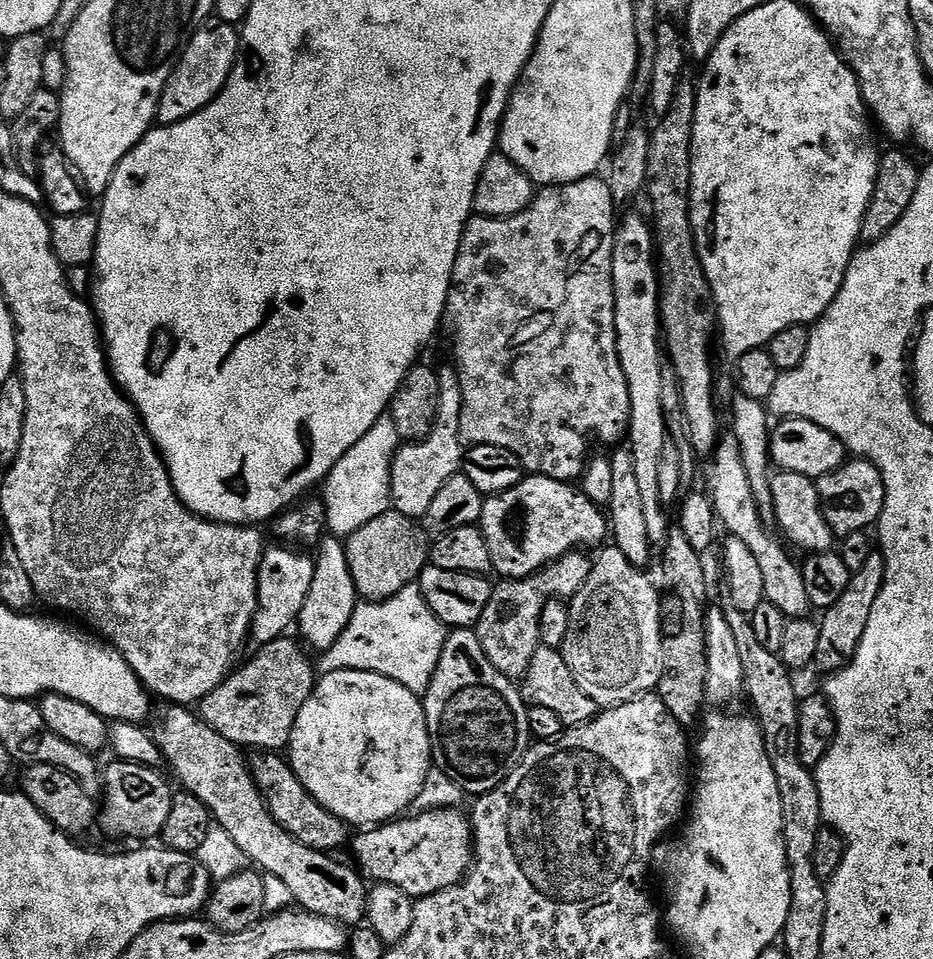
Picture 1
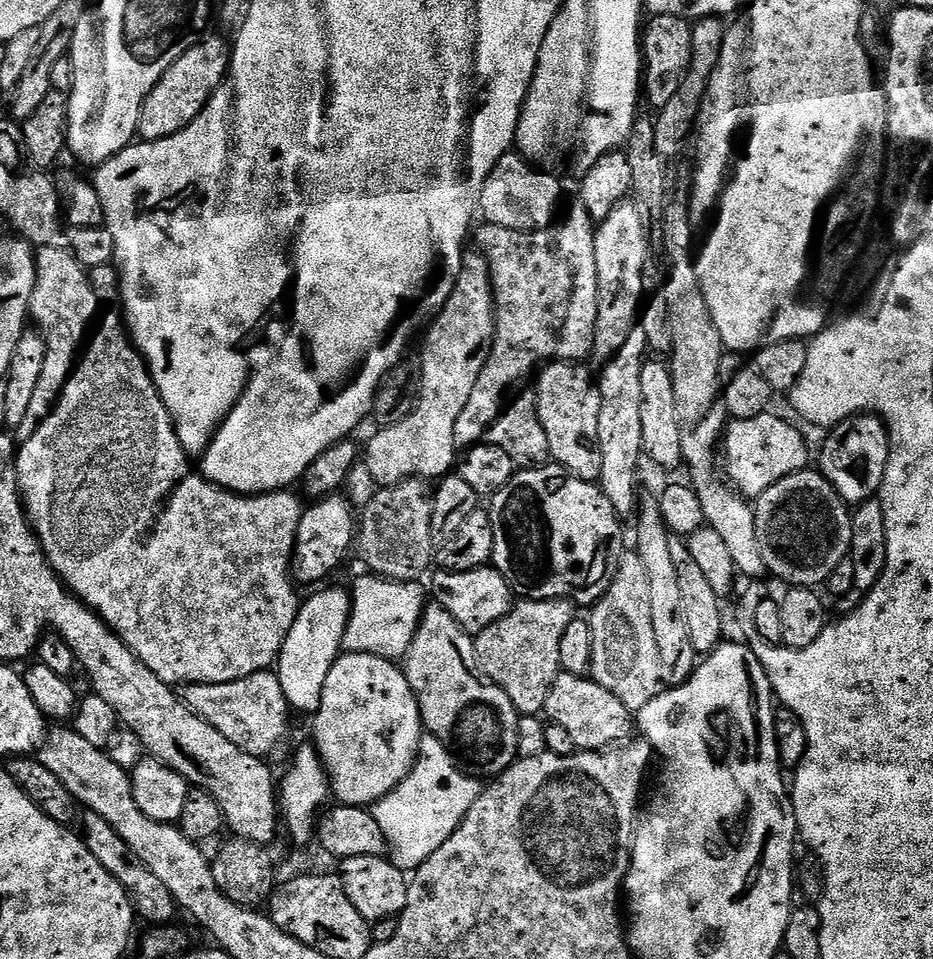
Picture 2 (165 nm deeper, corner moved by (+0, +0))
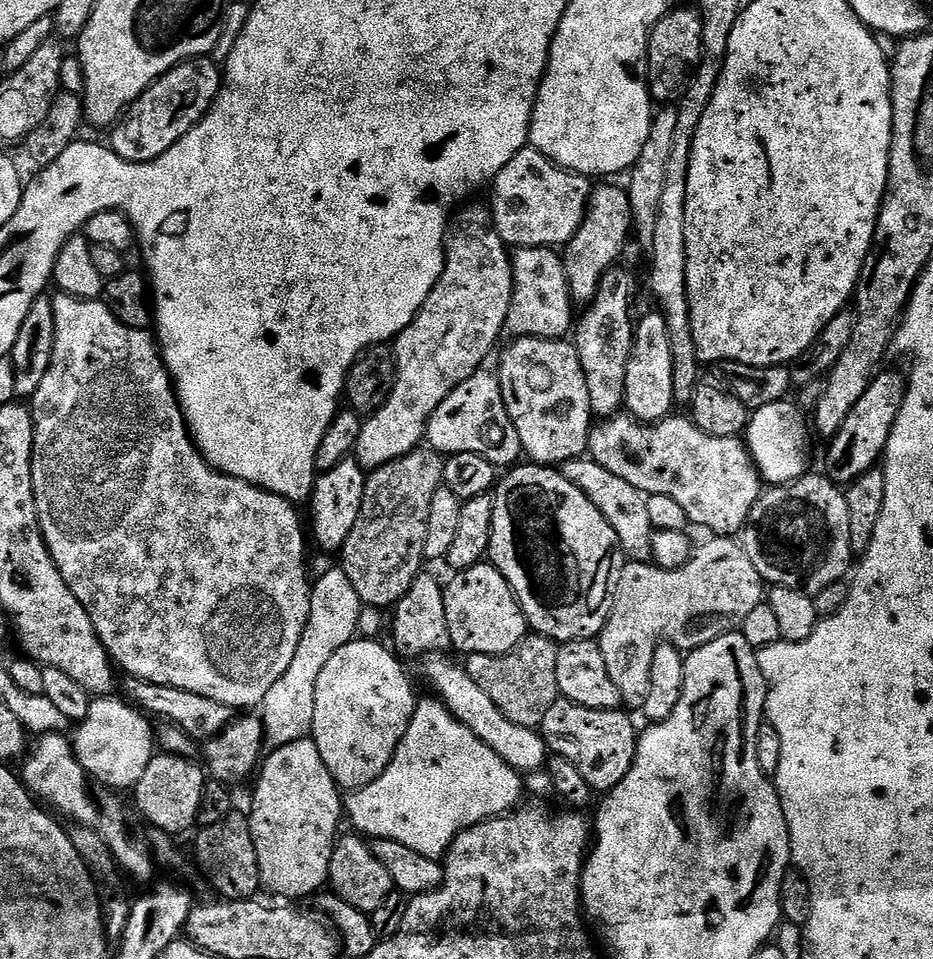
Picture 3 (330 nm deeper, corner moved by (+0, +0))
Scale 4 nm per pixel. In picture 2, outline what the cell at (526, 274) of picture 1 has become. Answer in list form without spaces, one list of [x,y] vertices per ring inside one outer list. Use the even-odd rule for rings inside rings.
[[[579,202],[573,203],[573,208],[565,214],[564,220],[562,216],[562,218],[549,224],[548,227],[539,228],[537,232],[519,232],[518,230],[506,229],[505,226],[492,225],[487,222],[481,223],[481,225],[481,228],[478,229],[479,227],[477,227],[474,232],[474,240],[476,236],[475,247],[488,263],[488,270],[492,279],[492,301],[496,307],[496,325],[494,326],[492,345],[488,351],[488,357],[482,366],[482,374],[478,374],[478,382],[474,382],[474,391],[470,393],[470,402],[466,402],[466,410],[462,410],[462,414],[454,426],[454,438],[461,449],[470,448],[473,444],[489,444],[490,446],[498,446],[498,450],[506,450],[506,454],[510,454],[510,458],[517,466],[540,466],[549,459],[548,443],[536,413],[536,401],[530,391],[530,385],[533,383],[538,369],[545,362],[584,362],[584,359],[587,361],[592,355],[594,330],[596,329],[598,316],[598,270],[594,266],[596,229],[594,222],[586,214],[586,210]]]

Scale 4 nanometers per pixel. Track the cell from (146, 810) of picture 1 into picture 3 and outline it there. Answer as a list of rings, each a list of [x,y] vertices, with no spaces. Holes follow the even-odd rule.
[[[156,754],[143,771],[142,778],[138,779],[134,789],[136,808],[153,824],[151,827],[155,831],[166,832],[176,838],[179,837],[179,832],[191,833],[197,827],[196,819],[202,806],[206,772],[196,762],[187,756]]]

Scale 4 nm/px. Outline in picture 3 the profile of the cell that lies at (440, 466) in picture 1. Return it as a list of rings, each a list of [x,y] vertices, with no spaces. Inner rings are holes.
[[[469,203],[467,206],[464,206],[469,206],[469,208],[461,207],[448,225],[448,234],[444,237],[444,269],[442,270],[442,278],[438,278],[438,282],[434,286],[430,298],[426,298],[426,302],[422,306],[422,310],[418,310],[414,322],[410,322],[410,326],[406,326],[406,330],[402,330],[396,335],[394,351],[396,353],[398,378],[394,382],[394,390],[390,394],[390,398],[386,398],[386,406],[382,406],[382,410],[378,410],[373,416],[369,416],[364,420],[362,434],[358,434],[358,446],[354,453],[354,459],[356,459],[361,468],[365,470],[386,466],[390,462],[394,462],[394,458],[402,458],[406,454],[413,452],[416,448],[421,447],[421,445],[425,443],[428,435],[428,420],[434,414],[434,410],[438,410],[438,406],[442,406],[442,402],[446,402],[448,395],[451,394],[459,384],[466,382],[466,378],[470,378],[470,374],[474,374],[474,370],[478,370],[478,366],[482,366],[482,362],[487,356],[493,355],[495,348],[492,347],[495,346],[496,339],[501,339],[504,323],[510,310],[510,302],[512,301],[512,257],[509,246],[504,244],[502,238],[499,237],[495,220],[492,217],[491,207],[484,205],[483,208],[480,204],[471,204],[472,203]]]

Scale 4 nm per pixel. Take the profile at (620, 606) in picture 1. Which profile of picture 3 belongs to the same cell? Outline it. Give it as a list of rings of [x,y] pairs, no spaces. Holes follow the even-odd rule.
[[[727,536],[708,539],[712,540],[701,548],[699,545],[678,570],[667,572],[652,562],[628,562],[621,567],[616,591],[612,593],[612,613],[598,643],[606,671],[629,709],[643,709],[646,694],[650,694],[650,662],[654,662],[654,650],[662,642],[660,632],[676,632],[677,641],[688,640],[692,636],[688,627],[700,619],[716,620],[721,616],[739,622],[765,603],[765,581],[761,580],[754,562],[750,562],[743,543]]]

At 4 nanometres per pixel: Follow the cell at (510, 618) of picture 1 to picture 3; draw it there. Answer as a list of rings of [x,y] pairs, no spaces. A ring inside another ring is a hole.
[[[531,633],[517,648],[501,656],[474,654],[467,657],[468,676],[474,678],[477,686],[490,697],[490,702],[494,702],[494,706],[498,706],[510,722],[518,722],[518,726],[523,728],[537,729],[560,696],[557,682],[558,648],[555,640]]]

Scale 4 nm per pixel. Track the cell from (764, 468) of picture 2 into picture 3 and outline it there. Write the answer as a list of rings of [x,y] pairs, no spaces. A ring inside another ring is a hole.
[[[627,414],[601,419],[588,435],[587,455],[594,463],[630,482],[646,497],[666,494],[666,498],[674,498],[674,502],[686,510],[689,525],[709,528],[712,531],[709,533],[716,536],[732,538],[743,533],[750,510],[758,502],[762,491],[760,471],[748,453],[747,443],[740,436],[706,434],[687,415],[673,414],[655,424],[633,420]]]

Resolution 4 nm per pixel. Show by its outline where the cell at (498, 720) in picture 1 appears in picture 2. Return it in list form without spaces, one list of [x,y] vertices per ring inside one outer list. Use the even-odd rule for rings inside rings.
[[[440,604],[425,607],[402,667],[420,707],[423,731],[442,742],[461,772],[488,782],[516,763],[522,717],[508,695],[478,666],[475,639]]]

